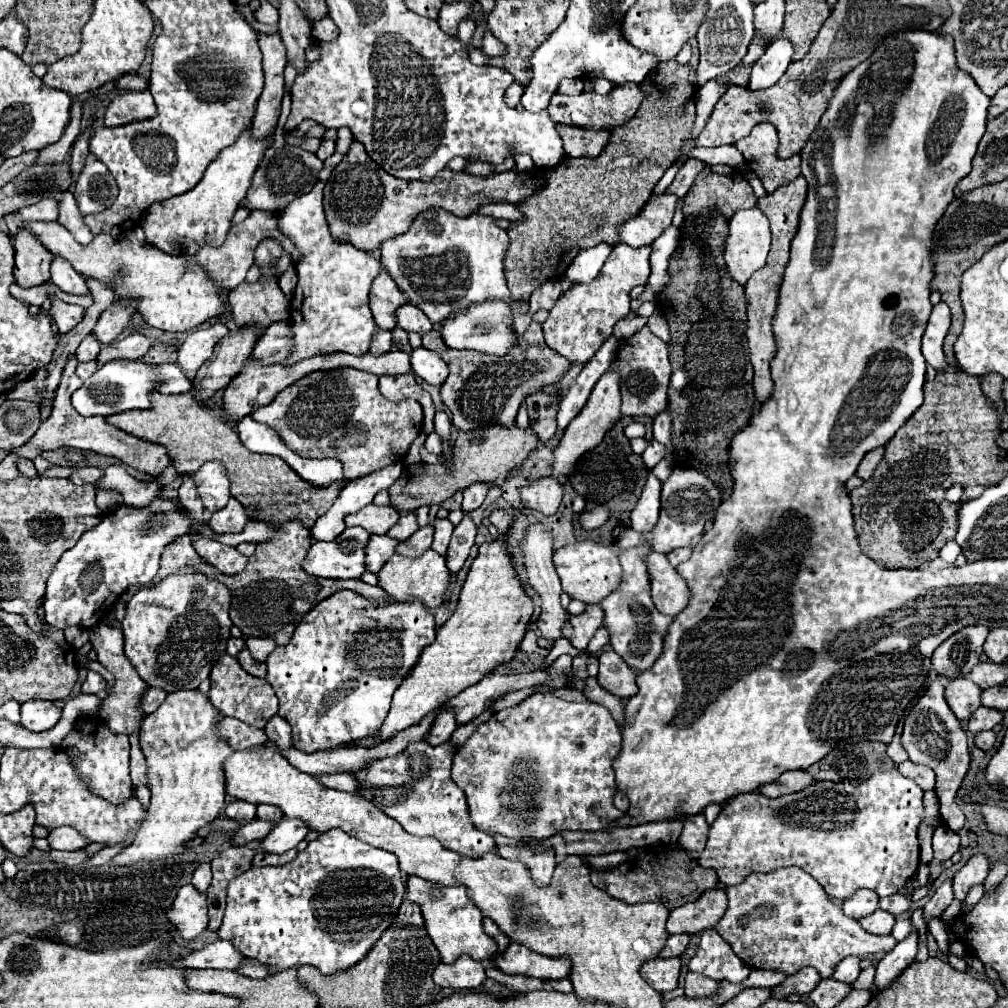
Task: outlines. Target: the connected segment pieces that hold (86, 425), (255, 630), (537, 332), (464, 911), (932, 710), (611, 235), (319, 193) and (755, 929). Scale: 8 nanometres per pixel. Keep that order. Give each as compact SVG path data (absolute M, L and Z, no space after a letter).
M72 354L66 360L64 372L62 372L62 380L60 380L60 386L56 390L56 398L52 400L52 406L54 408L52 408L50 418L40 424L40 428L36 430L36 434L32 436L32 440L28 444L24 444L22 448L18 448L14 456L34 458L36 452L56 450L60 446L72 446L72 448L80 448L80 450L94 450L94 452L100 452L100 454L110 454L110 456L118 458L122 464L132 466L134 470L140 470L140 472L158 476L166 466L172 464L172 458L170 458L166 446L156 444L156 442L146 442L146 440L136 438L136 436L130 436L128 432L122 432L118 428L112 428L112 424L108 424L104 418L98 418L98 416L82 416L82 414L78 414L72 408L70 396L72 396L72 392L76 388L82 386L82 380L74 372L76 370L76 364L78 364L78 360Z
M286 522L276 528L274 538L270 538L264 544L258 544L254 556L248 558L248 564L242 572L226 576L216 568L208 566L200 566L200 570L208 572L208 576L216 578L218 582L230 588L232 592L230 618L234 626L242 630L244 636L272 638L278 646L282 646L288 644L292 632L296 630L294 622L300 622L306 616L306 612L312 610L312 606L316 606L318 602L322 602L324 598L328 598L338 590L366 588L366 582L362 580L330 580L330 578L310 576L308 572L304 572L302 562L310 546L312 546L310 530L306 530L300 522Z
M530 322L524 332L526 348L516 340L508 354L482 354L476 350L454 350L448 348L440 336L440 326L436 324L430 332L422 334L422 346L438 352L450 366L450 374L442 384L442 402L452 412L452 424L458 430L476 430L486 426L506 426L512 428L516 412L522 404L522 398L534 394L550 384L560 384L560 380L574 366L570 360L560 356L556 350L548 348L544 342L544 332L538 322Z
M408 876L408 898L422 908L422 916L426 922L428 936L440 952L444 964L456 962L460 954L468 954L474 960L490 960L494 956L494 940L486 936L482 928L482 912L470 902L466 894L466 886L442 886L436 882L426 882L418 876Z
M932 682L926 694L916 702L916 706L906 716L904 732L902 732L902 746L908 752L912 762L930 766L934 770L936 774L934 790L940 800L940 818L952 832L958 832L964 826L964 814L960 806L956 804L956 792L968 772L970 754L966 746L966 732L962 730L960 720L954 716L954 712L950 710L946 702L942 682Z
M676 58L658 62L658 66L638 84L646 94L638 112L626 124L610 128L610 140L602 154L596 158L564 158L562 164L546 170L546 182L532 196L516 204L524 212L524 220L510 222L510 228L506 230L510 246L504 258L504 272L514 298L530 296L538 284L550 278L562 278L582 248L596 246L600 242L608 242L612 246L620 242L616 232L618 220L628 220L638 208L642 208L642 202L646 204L662 174L674 164L674 156L678 156L678 148L682 148L686 132L690 132L690 124L694 122L696 86L690 82L688 74L690 64L678 64Z
M319 181L312 192L292 200L278 216L278 230L292 240L296 250L302 252L302 258L296 264L298 272L298 286L294 290L294 300L290 302L290 320L294 330L294 352L290 358L284 360L284 364L298 362L302 358L310 358L314 354L326 354L326 352L350 352L350 354L362 354L368 352L372 332L376 328L372 312L368 308L368 292L374 276L380 270L380 260L374 258L368 252L362 252L350 244L334 242L334 238L328 232L328 222L324 216L323 191L327 181Z
M786 866L768 874L750 874L742 884L728 886L728 910L716 924L716 932L726 938L734 948L736 956L750 968L778 970L786 976L796 974L804 966L814 966L822 978L832 978L834 968L846 956L868 956L878 952L890 952L896 946L896 940L888 936L876 936L866 932L858 920L846 916L838 904L824 892L824 888L802 868Z

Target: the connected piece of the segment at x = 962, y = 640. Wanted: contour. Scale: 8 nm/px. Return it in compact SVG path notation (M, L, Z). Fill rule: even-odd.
M966 626L944 640L932 654L932 666L946 678L964 678L978 662L988 636L986 626Z

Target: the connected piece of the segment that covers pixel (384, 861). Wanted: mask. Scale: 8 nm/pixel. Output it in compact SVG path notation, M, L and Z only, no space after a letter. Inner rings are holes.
M328 830L312 840L298 856L284 866L252 866L228 884L226 910L218 936L230 940L248 958L256 958L276 974L286 968L312 964L320 972L338 972L354 966L366 956L370 944L392 924L406 894L400 882L400 868L394 854L374 848L344 830Z

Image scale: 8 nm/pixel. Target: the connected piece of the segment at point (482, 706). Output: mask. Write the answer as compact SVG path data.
M534 670L534 672L510 674L510 676L500 676L496 672L490 672L478 684L466 688L456 698L450 698L446 704L454 704L454 708L458 708L458 724L466 724L478 714L482 714L496 700L500 700L504 694L522 688L532 688L544 684L546 680L550 680L548 670Z

